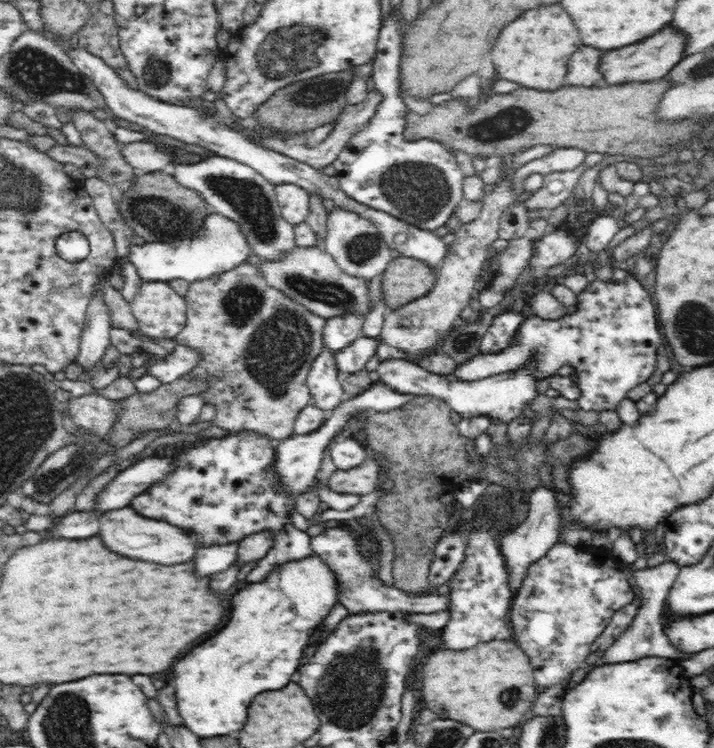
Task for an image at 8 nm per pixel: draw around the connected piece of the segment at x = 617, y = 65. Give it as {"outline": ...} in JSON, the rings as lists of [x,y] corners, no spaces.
{"outline":[[[664,28],[660,32],[656,32],[654,36],[632,44],[628,48],[620,48],[616,52],[608,52],[600,58],[598,70],[600,74],[606,78],[608,84],[624,84],[624,82],[648,82],[648,80],[658,80],[662,78],[666,72],[670,72],[670,68],[682,60],[684,44],[687,42],[687,36],[674,32],[672,28]]]}

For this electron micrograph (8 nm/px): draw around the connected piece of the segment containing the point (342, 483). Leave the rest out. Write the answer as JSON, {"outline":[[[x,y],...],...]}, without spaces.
{"outline":[[[369,458],[360,467],[351,470],[336,470],[324,483],[330,490],[341,495],[370,494],[380,488],[380,466],[375,459]]]}

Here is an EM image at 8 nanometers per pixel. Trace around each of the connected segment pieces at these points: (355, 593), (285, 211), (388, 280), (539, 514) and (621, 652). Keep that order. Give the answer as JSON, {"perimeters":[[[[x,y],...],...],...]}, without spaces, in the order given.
{"perimeters":[[[[335,524],[326,525],[325,530],[310,539],[312,551],[318,554],[332,569],[338,579],[340,589],[340,606],[342,613],[358,612],[412,612],[435,613],[449,610],[452,604],[449,595],[439,595],[431,591],[422,595],[408,595],[395,586],[385,585],[378,577],[374,577],[374,570],[370,568],[368,557],[365,554],[365,545],[354,538],[350,531],[339,529]]],[[[297,184],[275,185],[281,215],[292,225],[305,222],[309,213],[309,192]]],[[[401,256],[392,259],[382,274],[381,288],[392,310],[428,294],[436,284],[437,270],[418,259]]],[[[540,486],[530,494],[530,512],[528,518],[524,520],[524,524],[520,524],[516,528],[516,532],[506,534],[500,540],[500,548],[502,549],[505,565],[508,573],[508,584],[510,584],[513,595],[511,600],[514,601],[516,592],[522,586],[522,580],[528,572],[528,566],[534,564],[538,558],[542,558],[552,545],[558,540],[558,528],[560,528],[560,518],[558,518],[558,508],[556,508],[556,498],[554,492]]],[[[667,559],[658,566],[636,570],[634,576],[636,584],[641,590],[641,606],[639,612],[632,620],[632,624],[620,634],[620,638],[604,651],[600,664],[614,664],[614,662],[632,662],[638,658],[662,656],[662,658],[676,658],[680,652],[670,642],[663,631],[662,610],[664,610],[664,600],[668,598],[668,592],[678,578],[681,567],[673,560]]]]}

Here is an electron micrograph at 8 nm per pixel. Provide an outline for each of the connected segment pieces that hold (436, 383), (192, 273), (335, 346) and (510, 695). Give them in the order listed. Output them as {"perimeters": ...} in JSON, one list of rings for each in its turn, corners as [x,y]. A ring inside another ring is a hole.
{"perimeters":[[[[404,359],[380,361],[377,372],[382,382],[401,394],[412,394],[413,397],[436,396],[448,403],[448,406],[462,417],[472,418],[482,415],[488,417],[490,422],[500,420],[509,424],[511,420],[522,414],[522,408],[526,404],[531,406],[539,395],[536,382],[540,378],[535,376],[535,369],[536,365],[529,363],[522,369],[468,382],[467,380],[458,380],[453,375],[428,372],[413,362],[413,359]]],[[[215,211],[210,212],[204,220],[197,232],[181,237],[180,240],[156,241],[142,245],[132,243],[129,246],[129,261],[136,267],[141,280],[172,283],[176,279],[184,279],[194,283],[195,280],[210,279],[221,272],[231,271],[254,255],[247,237],[243,235],[243,229],[239,228],[236,221]]],[[[344,314],[327,319],[324,325],[324,345],[330,351],[342,351],[362,337],[364,314]]],[[[492,640],[462,652],[440,650],[424,666],[422,698],[426,706],[442,718],[464,722],[476,731],[494,732],[520,724],[536,696],[530,660],[516,642]]]]}

